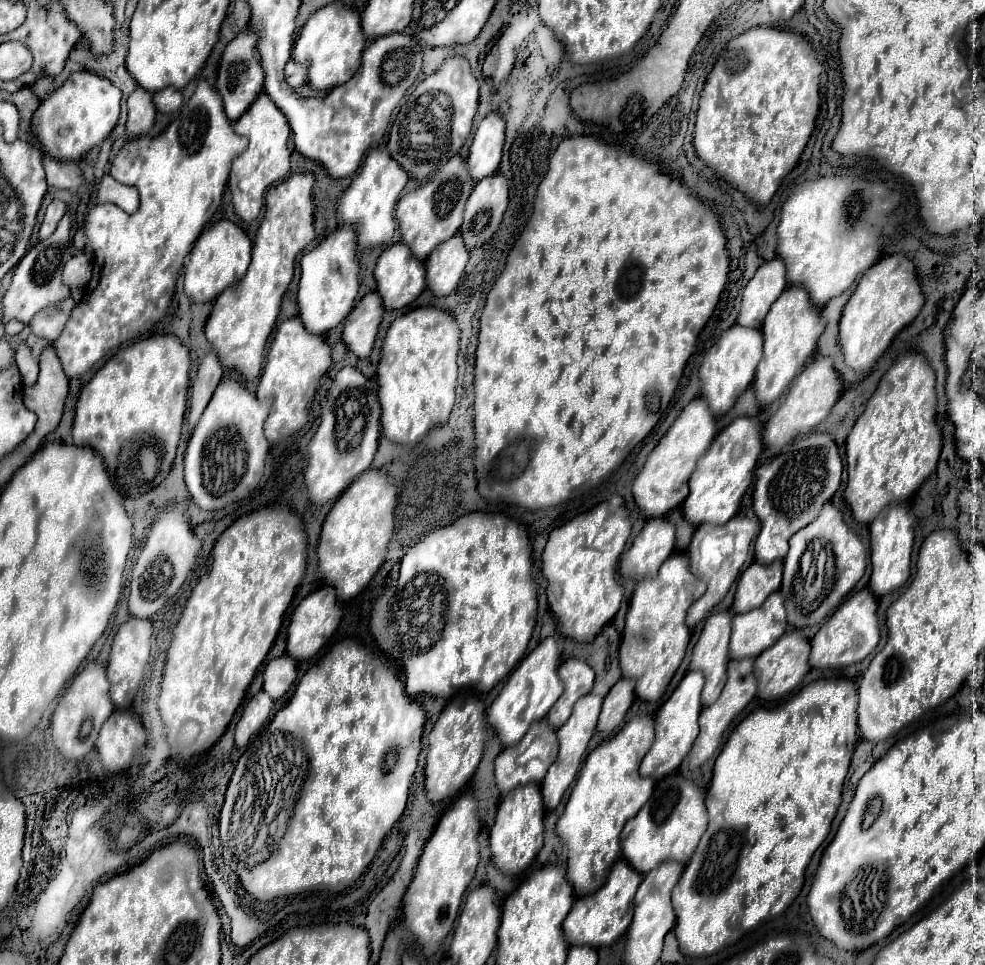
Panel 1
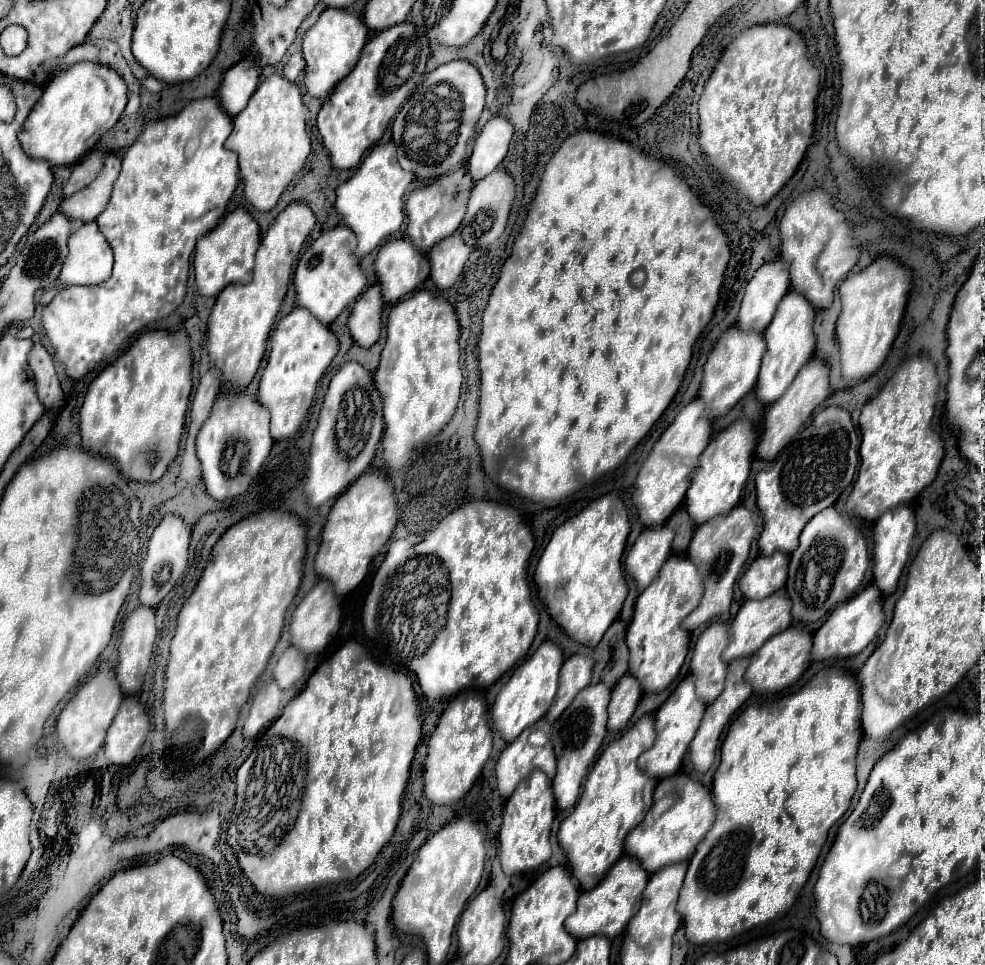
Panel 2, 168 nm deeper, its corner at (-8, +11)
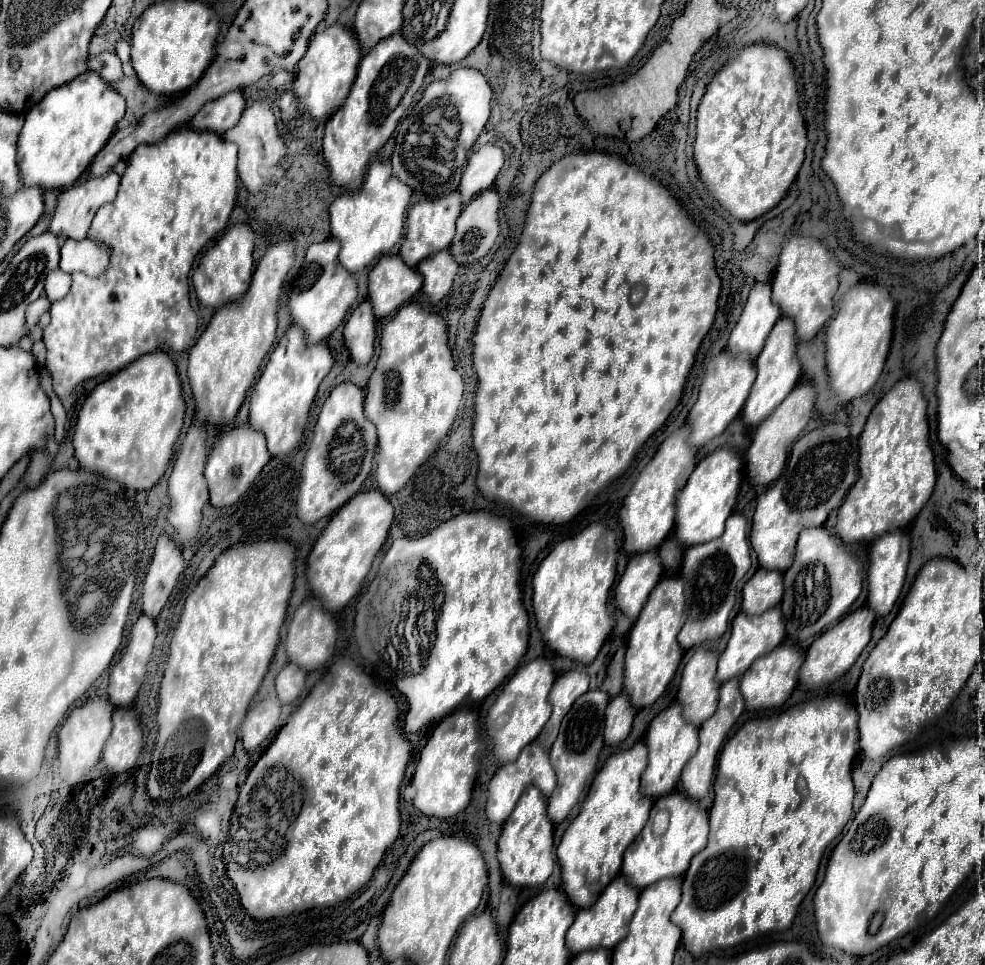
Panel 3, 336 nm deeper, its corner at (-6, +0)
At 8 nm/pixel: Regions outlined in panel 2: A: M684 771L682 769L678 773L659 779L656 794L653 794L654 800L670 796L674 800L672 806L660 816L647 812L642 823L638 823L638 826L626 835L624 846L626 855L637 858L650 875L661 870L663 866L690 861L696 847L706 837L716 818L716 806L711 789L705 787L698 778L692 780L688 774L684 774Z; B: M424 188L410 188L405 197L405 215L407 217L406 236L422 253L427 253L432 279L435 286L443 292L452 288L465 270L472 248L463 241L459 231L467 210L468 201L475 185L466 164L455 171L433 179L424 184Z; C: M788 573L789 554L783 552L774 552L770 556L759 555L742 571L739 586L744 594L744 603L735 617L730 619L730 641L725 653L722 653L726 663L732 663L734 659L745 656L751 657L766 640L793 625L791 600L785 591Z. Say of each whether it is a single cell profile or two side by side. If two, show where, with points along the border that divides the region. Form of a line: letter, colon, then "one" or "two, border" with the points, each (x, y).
A: one
B: two, border (458, 231), (456, 230), (438, 241), (427, 253)
C: two, border (784, 589), (775, 590), (770, 595), (761, 599), (744, 600)

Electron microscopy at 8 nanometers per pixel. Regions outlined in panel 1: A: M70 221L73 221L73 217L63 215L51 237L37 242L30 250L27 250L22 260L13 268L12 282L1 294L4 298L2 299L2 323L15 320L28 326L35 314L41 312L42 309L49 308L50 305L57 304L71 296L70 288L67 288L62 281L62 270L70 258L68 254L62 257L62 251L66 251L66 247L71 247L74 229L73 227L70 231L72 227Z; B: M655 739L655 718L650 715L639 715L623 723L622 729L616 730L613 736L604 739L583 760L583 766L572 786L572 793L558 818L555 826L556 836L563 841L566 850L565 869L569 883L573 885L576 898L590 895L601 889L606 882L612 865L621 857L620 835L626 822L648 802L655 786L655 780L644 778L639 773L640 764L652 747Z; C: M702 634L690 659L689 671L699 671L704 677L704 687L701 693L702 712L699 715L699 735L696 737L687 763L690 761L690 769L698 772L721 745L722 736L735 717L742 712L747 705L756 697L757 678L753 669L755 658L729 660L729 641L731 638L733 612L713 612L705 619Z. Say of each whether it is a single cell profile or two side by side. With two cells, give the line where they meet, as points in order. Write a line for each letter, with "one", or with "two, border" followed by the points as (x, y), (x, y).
A: one
B: one
C: two, border (729, 660), (726, 666), (725, 683), (721, 693), (713, 703), (703, 708)

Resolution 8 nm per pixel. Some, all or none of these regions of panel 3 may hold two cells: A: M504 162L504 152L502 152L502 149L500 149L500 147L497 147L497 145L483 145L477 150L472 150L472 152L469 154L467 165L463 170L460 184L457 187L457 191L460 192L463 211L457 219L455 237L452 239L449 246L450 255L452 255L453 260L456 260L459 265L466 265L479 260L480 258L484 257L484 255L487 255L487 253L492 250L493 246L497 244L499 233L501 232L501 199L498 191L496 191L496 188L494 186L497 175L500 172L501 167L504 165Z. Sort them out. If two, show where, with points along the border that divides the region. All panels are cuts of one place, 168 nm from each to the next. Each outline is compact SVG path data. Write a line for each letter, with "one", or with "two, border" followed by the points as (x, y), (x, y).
A: two, border (493, 187), (483, 190), (463, 206)

